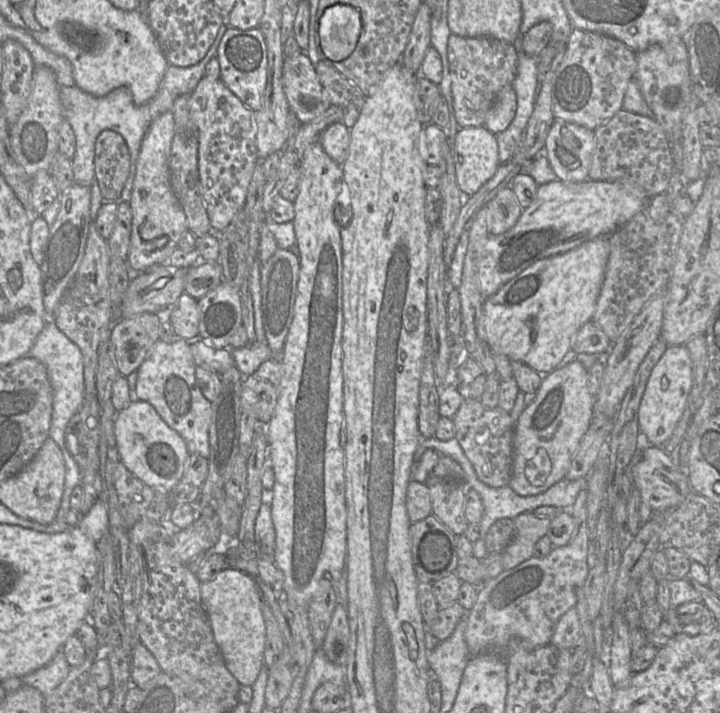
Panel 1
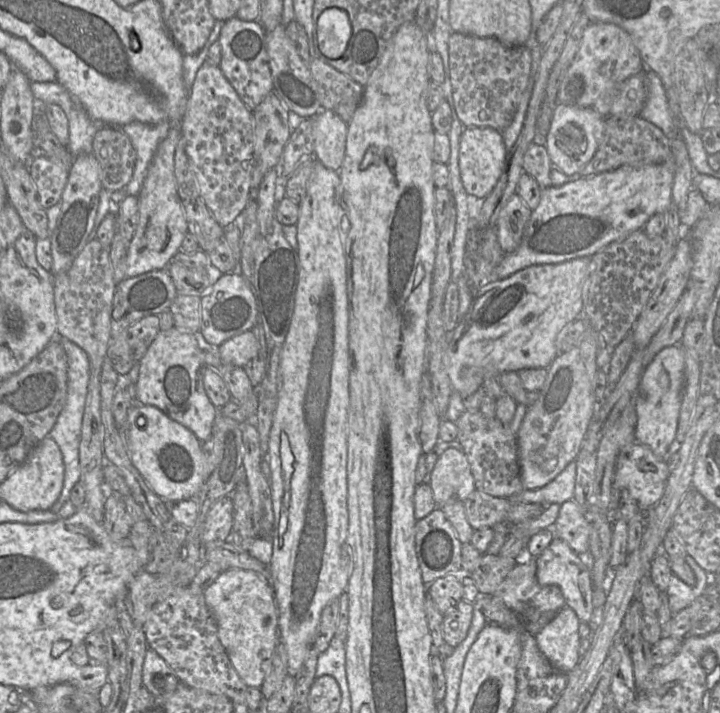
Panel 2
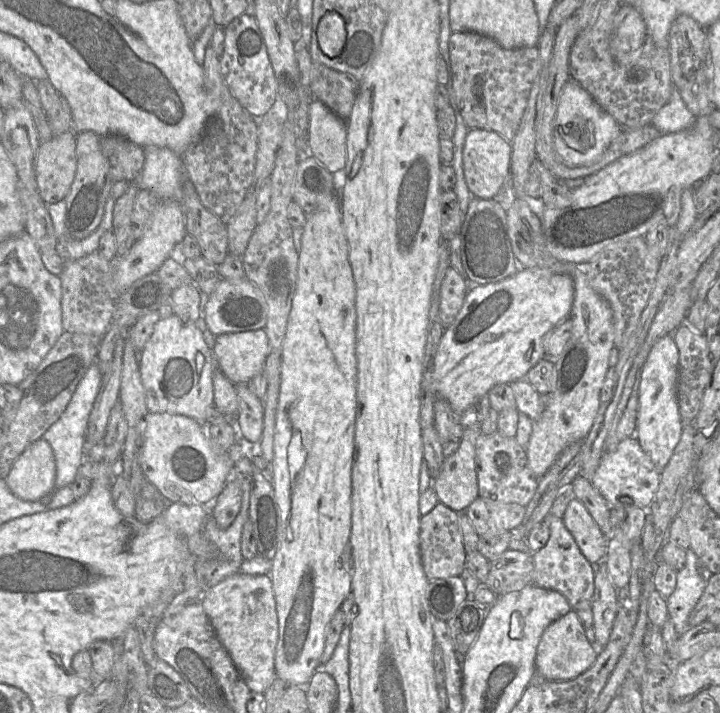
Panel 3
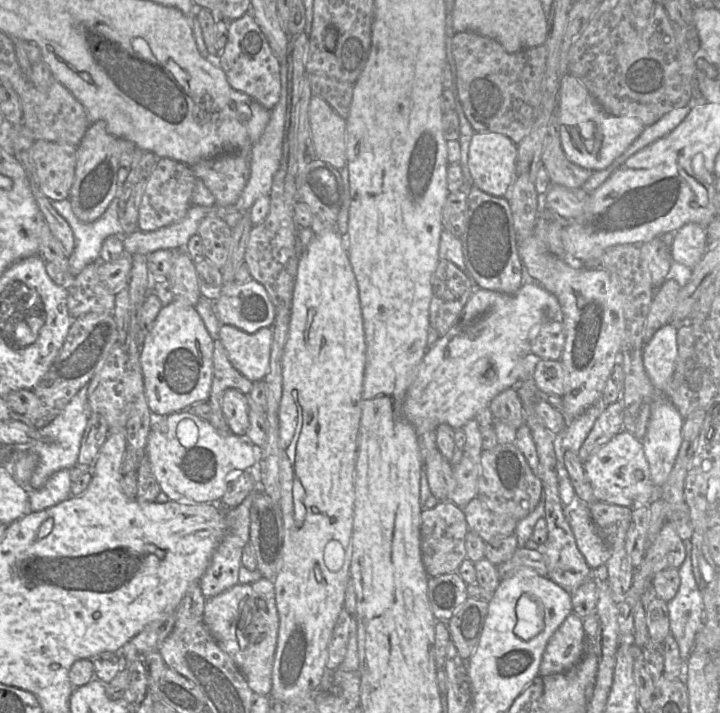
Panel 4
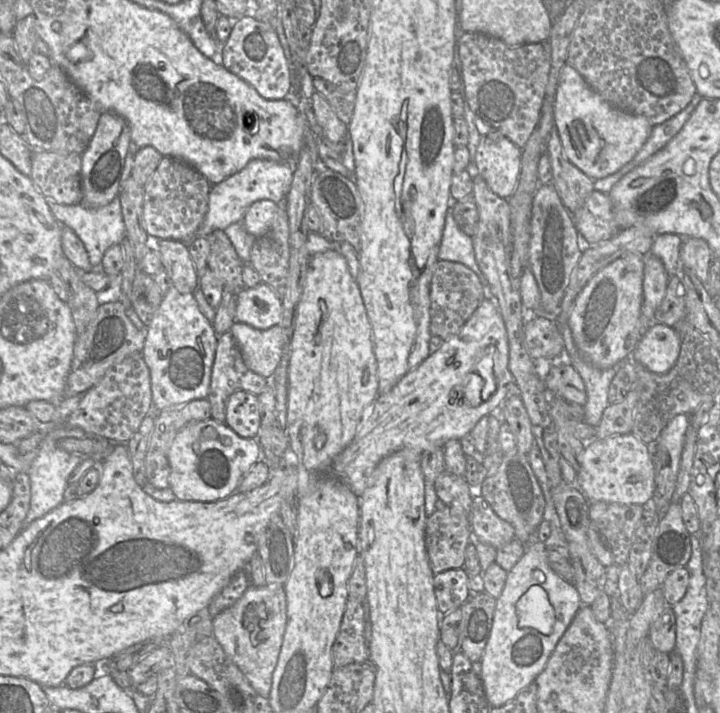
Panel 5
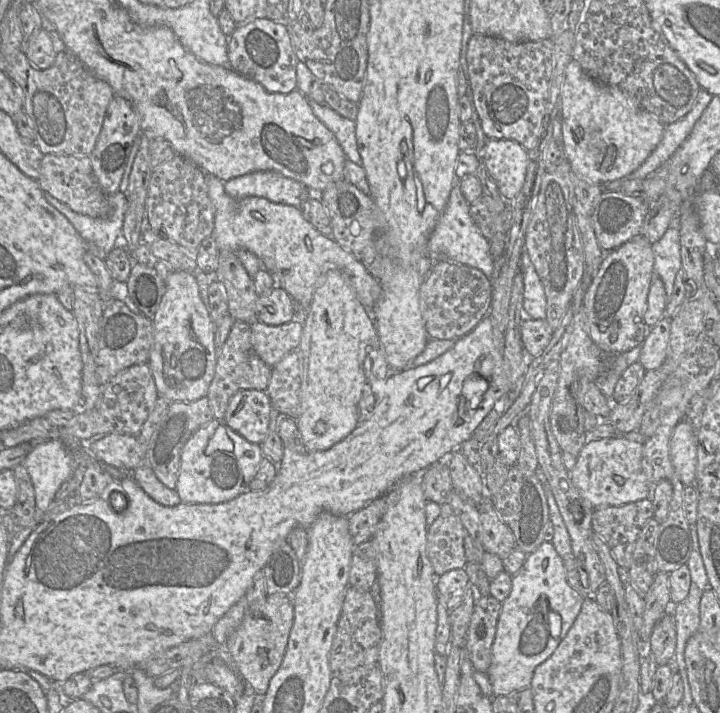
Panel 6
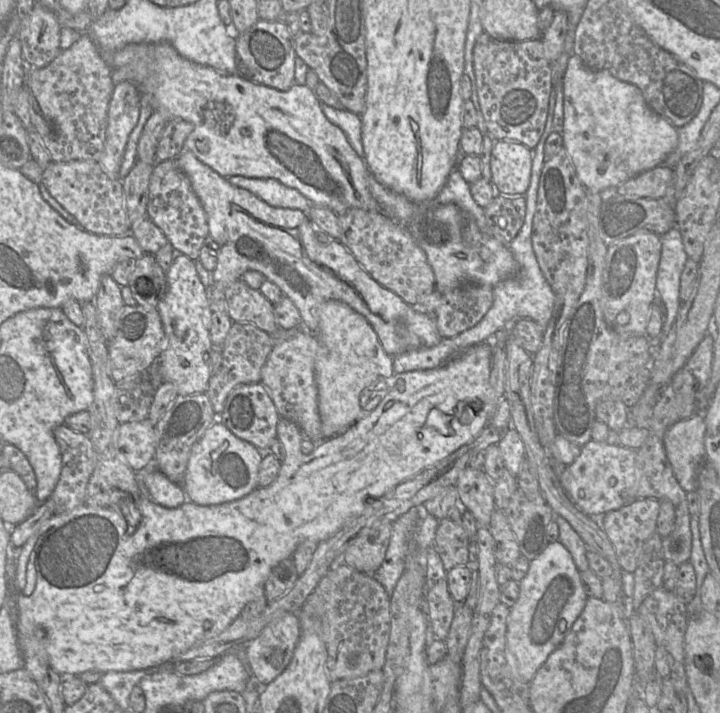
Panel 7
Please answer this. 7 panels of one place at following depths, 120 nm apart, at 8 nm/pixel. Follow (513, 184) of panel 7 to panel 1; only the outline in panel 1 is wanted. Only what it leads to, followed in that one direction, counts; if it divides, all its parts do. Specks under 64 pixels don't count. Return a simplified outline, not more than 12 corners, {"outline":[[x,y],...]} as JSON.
{"outline":[[460,128],[453,161],[472,196],[500,165],[496,135]]}

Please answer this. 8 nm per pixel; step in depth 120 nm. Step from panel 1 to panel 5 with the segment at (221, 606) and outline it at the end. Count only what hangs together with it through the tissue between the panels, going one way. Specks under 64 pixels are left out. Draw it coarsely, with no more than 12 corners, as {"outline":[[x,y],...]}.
{"outline":[[279,584],[248,587],[213,636],[269,697],[287,625]]}

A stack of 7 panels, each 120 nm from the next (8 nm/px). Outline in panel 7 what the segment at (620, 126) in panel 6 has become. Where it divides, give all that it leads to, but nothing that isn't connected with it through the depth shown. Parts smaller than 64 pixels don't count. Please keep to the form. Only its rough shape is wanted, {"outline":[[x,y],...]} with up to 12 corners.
{"outline":[[576,54],[563,147],[600,193],[662,165],[677,128]]}

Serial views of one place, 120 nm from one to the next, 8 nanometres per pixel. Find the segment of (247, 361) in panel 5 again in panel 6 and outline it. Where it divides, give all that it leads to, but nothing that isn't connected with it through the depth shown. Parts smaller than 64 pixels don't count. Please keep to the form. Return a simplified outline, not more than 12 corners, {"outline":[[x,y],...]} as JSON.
{"outline":[[300,317],[251,324],[252,345],[272,368],[298,349]]}

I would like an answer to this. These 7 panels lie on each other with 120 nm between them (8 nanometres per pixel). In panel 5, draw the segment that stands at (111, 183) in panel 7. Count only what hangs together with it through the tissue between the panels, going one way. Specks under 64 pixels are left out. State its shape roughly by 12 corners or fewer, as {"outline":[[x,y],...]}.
{"outline":[[33,151],[45,198],[83,203],[80,154]]}

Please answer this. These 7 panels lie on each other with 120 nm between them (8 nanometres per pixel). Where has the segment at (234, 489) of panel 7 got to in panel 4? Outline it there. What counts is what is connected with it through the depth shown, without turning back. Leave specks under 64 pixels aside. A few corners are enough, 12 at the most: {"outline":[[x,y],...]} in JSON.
{"outline":[[190,411],[151,429],[145,453],[171,501],[219,503],[257,463],[238,435]]}

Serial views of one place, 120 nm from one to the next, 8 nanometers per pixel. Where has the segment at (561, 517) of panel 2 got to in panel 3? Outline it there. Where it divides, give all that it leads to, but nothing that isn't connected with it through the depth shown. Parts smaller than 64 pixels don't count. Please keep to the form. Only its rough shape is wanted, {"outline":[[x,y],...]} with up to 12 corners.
{"outline":[[580,500],[562,519],[589,563],[607,553],[607,537]]}

